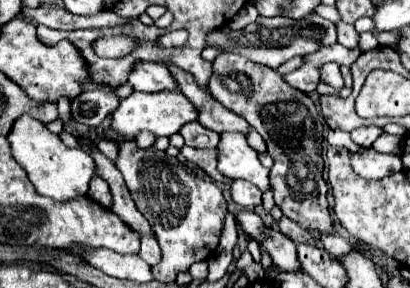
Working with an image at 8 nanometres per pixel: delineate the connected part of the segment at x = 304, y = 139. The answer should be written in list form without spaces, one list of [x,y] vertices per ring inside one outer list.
[[[220,53],[214,59],[214,75],[210,79],[208,91],[226,109],[242,115],[264,137],[264,141],[268,145],[268,153],[274,159],[274,167],[270,171],[270,185],[274,189],[274,201],[284,211],[284,215],[294,219],[300,227],[304,227],[308,231],[314,229],[320,233],[334,233],[332,217],[330,217],[328,201],[326,201],[328,189],[326,189],[326,183],[322,179],[322,157],[320,155],[322,155],[324,125],[320,123],[320,115],[318,115],[314,101],[306,93],[290,87],[278,71],[264,67],[260,63],[254,63],[238,53]]]

